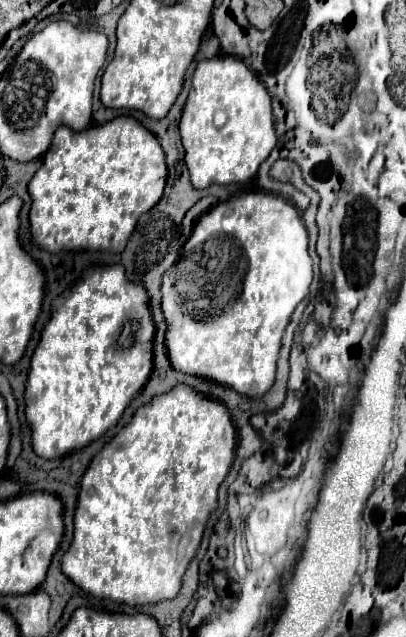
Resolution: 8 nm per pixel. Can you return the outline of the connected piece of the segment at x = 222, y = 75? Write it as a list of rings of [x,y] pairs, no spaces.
[[[220,54],[198,62],[180,120],[180,136],[194,188],[204,190],[212,184],[246,184],[254,180],[260,164],[278,142],[266,86],[236,56]]]

